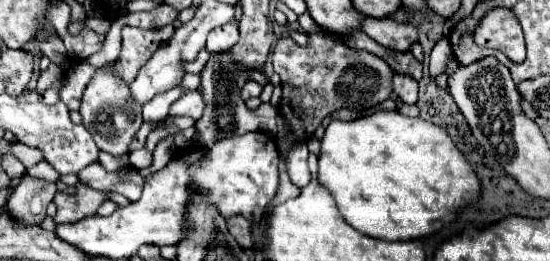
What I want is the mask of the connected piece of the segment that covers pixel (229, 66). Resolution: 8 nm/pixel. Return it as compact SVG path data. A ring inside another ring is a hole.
M227 52L223 54L211 54L205 70L201 72L201 94L207 102L205 116L195 124L195 132L199 134L195 144L201 144L205 148L211 148L213 142L225 136L233 134L247 134L247 132L269 132L271 136L277 136L277 118L271 116L271 106L259 106L257 110L249 110L245 102L241 100L241 88L249 80L247 70L243 70L239 64L231 60Z

